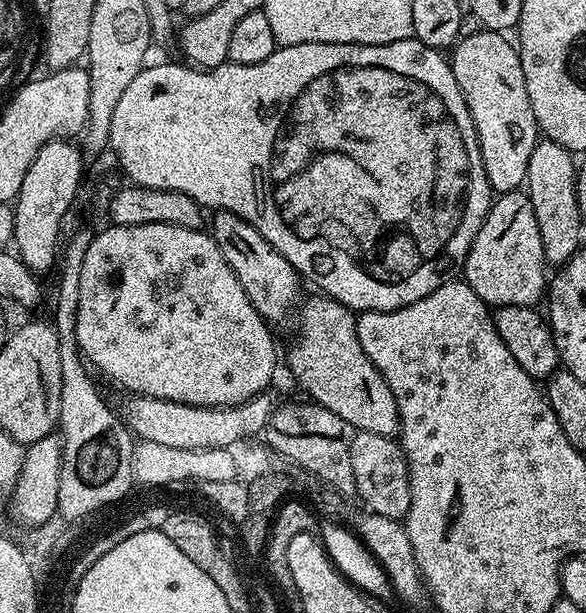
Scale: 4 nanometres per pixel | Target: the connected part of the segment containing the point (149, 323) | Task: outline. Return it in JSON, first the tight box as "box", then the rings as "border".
{"box":[76,224,275,406],"border":[[[111,224],[108,225],[108,227],[108,230],[103,230],[100,234],[96,233],[94,237],[92,237],[91,243],[89,244],[89,252],[85,252],[85,264],[81,264],[81,301],[77,303],[76,340],[79,345],[79,353],[82,357],[86,359],[90,365],[92,362],[105,377],[112,378],[117,385],[124,386],[127,392],[135,396],[144,394],[150,398],[156,398],[157,400],[180,402],[181,404],[189,404],[190,406],[236,406],[242,402],[249,401],[250,398],[256,398],[258,394],[264,393],[264,391],[268,389],[267,385],[270,384],[271,377],[275,374],[275,342],[271,339],[272,327],[264,321],[257,308],[250,302],[249,296],[246,295],[245,288],[242,287],[241,281],[239,281],[234,274],[233,268],[229,266],[229,261],[225,260],[225,256],[221,254],[221,250],[215,243],[212,235],[203,228],[190,230],[189,228],[181,228],[177,224],[137,224],[136,226],[117,226]]]}

